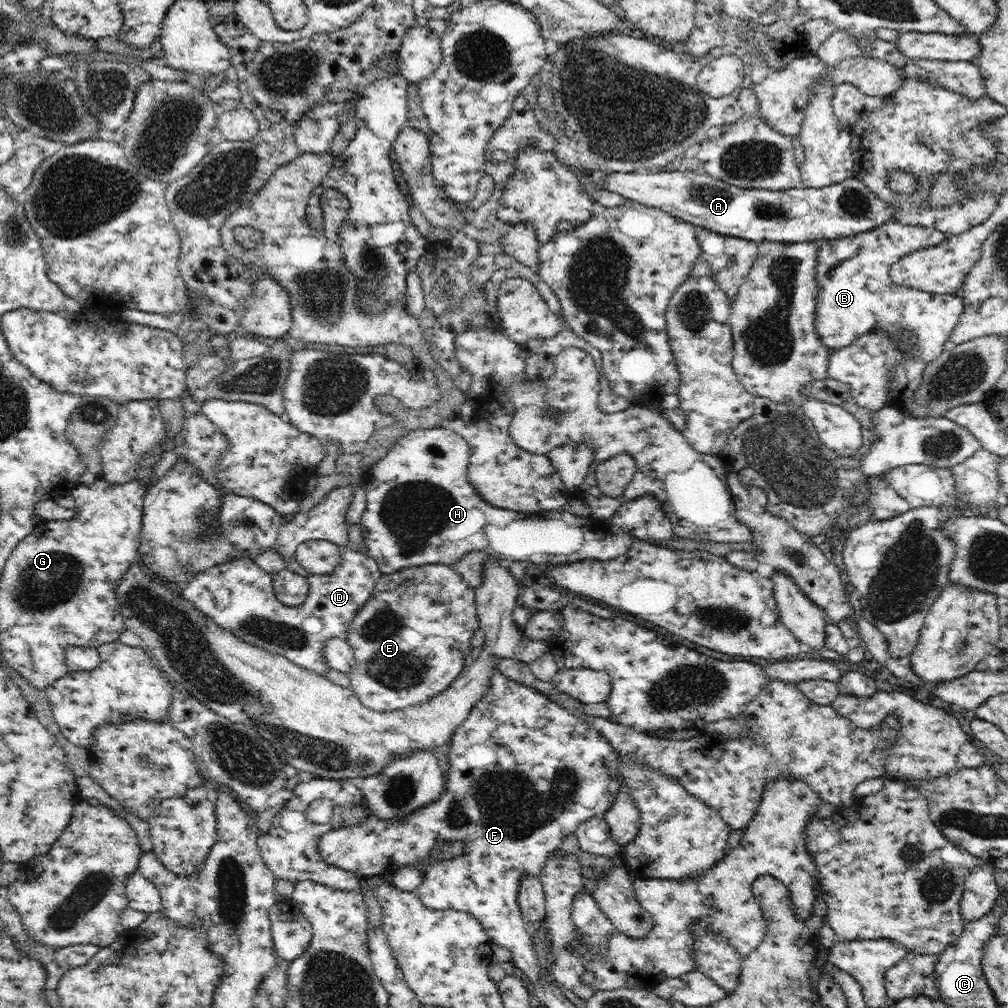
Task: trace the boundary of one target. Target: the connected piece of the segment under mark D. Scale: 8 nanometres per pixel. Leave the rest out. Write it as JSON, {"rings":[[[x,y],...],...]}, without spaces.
{"rings":[[[350,544],[341,548],[340,564],[330,574],[305,573],[305,575],[308,579],[309,592],[306,600],[298,606],[284,606],[276,598],[272,588],[271,574],[265,573],[254,560],[246,557],[200,571],[183,585],[180,594],[192,601],[198,610],[208,615],[220,628],[232,631],[232,634],[240,641],[248,642],[264,651],[282,654],[297,666],[325,677],[330,669],[323,653],[325,642],[332,637],[346,636],[349,624],[352,624],[356,613],[367,603],[372,592],[375,592],[376,583],[383,575],[376,560],[367,553],[356,551]]]}

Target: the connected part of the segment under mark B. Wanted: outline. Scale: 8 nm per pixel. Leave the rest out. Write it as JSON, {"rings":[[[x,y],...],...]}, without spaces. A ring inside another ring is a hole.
{"rings":[[[889,221],[872,231],[855,236],[819,239],[816,280],[819,286],[817,296],[815,330],[822,345],[830,350],[839,349],[856,338],[875,331],[886,331],[894,337],[899,348],[904,348],[907,357],[893,370],[888,407],[905,408],[907,414],[926,418],[926,407],[914,401],[926,364],[938,358],[944,350],[944,342],[950,339],[964,302],[956,294],[931,294],[909,286],[898,286],[890,278],[891,267],[905,255],[921,249],[937,246],[946,235],[924,226],[902,225]],[[916,336],[916,344],[904,343],[903,337]]]}

